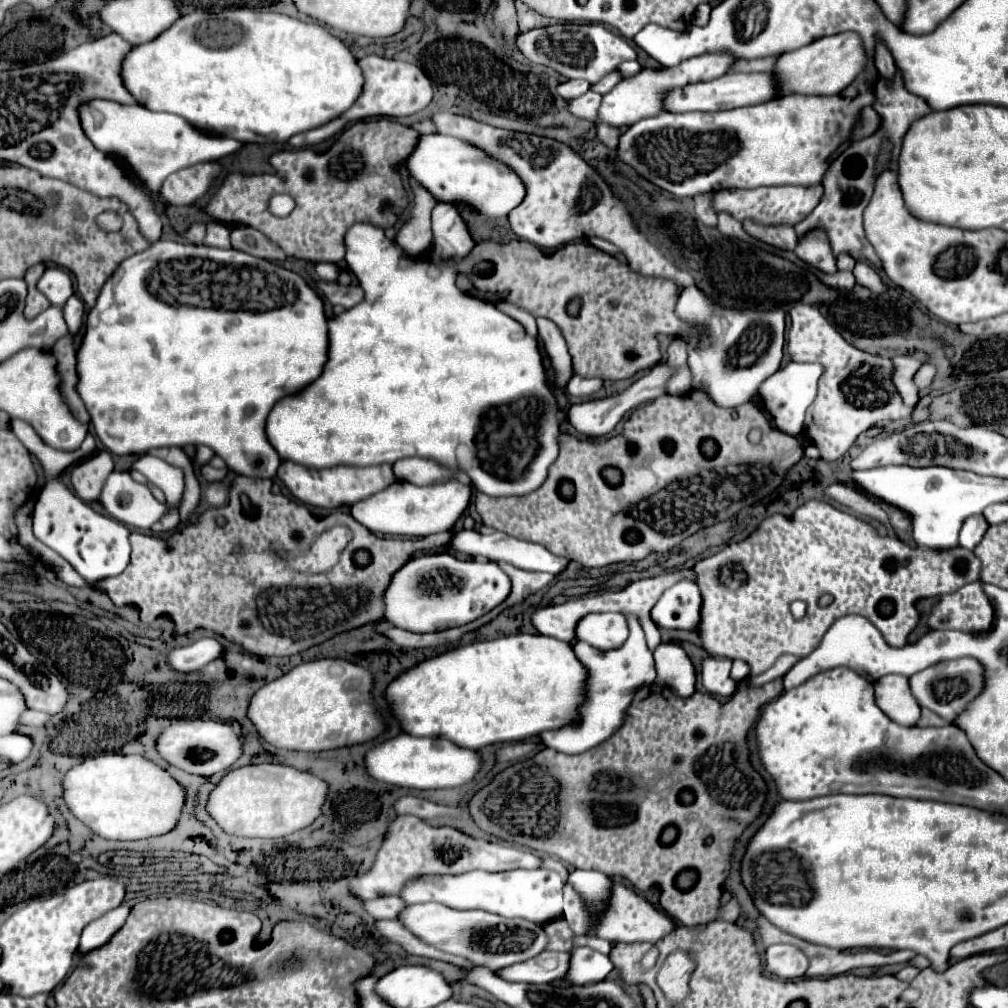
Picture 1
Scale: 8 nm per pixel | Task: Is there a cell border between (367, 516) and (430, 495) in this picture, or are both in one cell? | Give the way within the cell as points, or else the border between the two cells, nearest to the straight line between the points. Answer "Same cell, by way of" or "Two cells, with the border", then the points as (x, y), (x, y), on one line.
Same cell, by way of (407, 496)

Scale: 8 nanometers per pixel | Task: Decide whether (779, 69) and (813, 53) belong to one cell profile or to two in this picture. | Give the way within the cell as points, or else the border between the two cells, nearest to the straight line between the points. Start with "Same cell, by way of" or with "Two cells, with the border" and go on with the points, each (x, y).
Same cell, by way of (796, 60)

